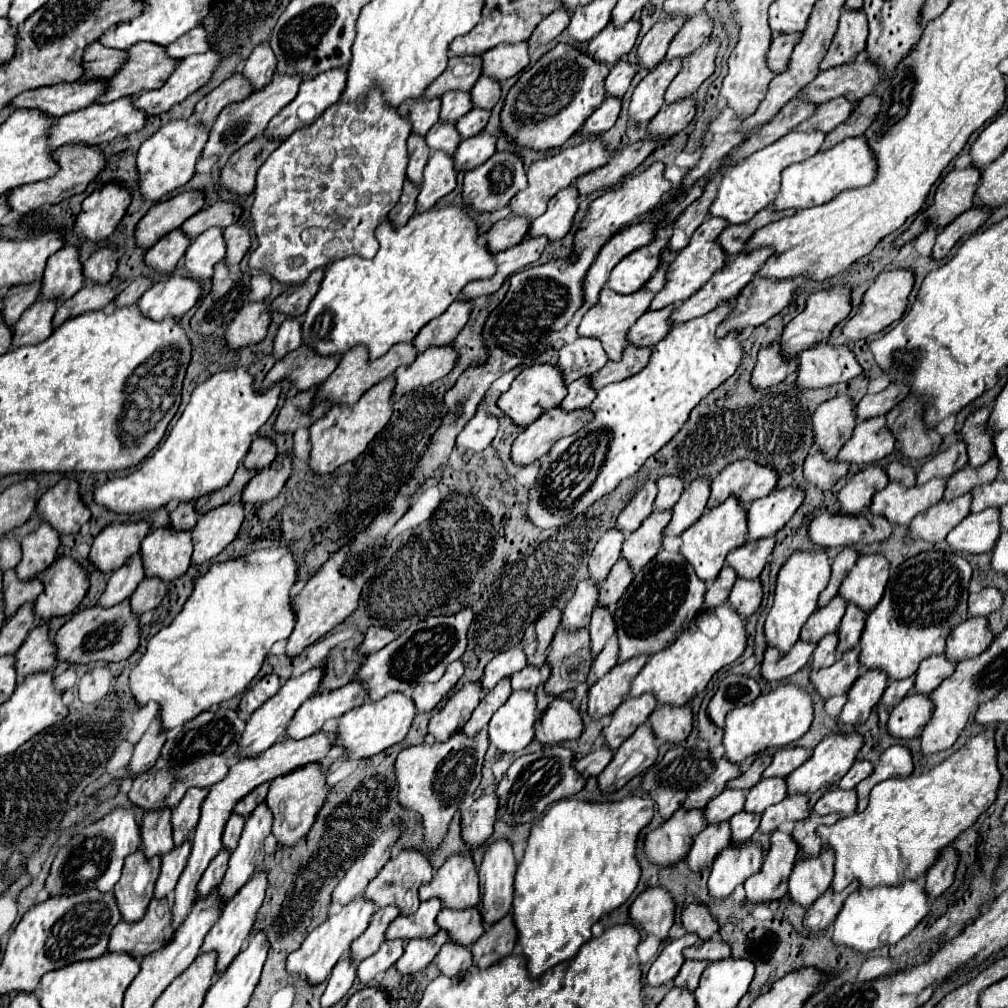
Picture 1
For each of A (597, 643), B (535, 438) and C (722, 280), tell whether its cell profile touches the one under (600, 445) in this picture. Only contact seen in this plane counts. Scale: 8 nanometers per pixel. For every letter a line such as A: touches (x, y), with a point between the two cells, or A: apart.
A: apart
B: touches (572, 433)
C: touches (704, 315)

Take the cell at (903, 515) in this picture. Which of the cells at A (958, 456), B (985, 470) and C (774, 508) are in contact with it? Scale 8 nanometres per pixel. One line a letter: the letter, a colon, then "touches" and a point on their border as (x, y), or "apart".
A: touches (932, 478)
B: touches (945, 489)
C: apart

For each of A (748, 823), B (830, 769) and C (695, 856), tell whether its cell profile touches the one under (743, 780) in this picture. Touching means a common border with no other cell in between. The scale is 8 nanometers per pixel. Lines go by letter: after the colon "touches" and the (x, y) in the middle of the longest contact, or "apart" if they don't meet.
A: apart
B: apart
C: apart

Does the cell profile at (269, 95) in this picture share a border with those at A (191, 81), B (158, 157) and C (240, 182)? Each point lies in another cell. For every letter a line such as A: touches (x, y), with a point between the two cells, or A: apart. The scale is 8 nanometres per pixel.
A: apart
B: touches (207, 140)
C: touches (246, 143)

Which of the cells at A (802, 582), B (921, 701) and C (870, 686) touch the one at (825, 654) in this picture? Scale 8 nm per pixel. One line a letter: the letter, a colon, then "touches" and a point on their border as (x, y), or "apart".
A: apart
B: apart
C: apart

